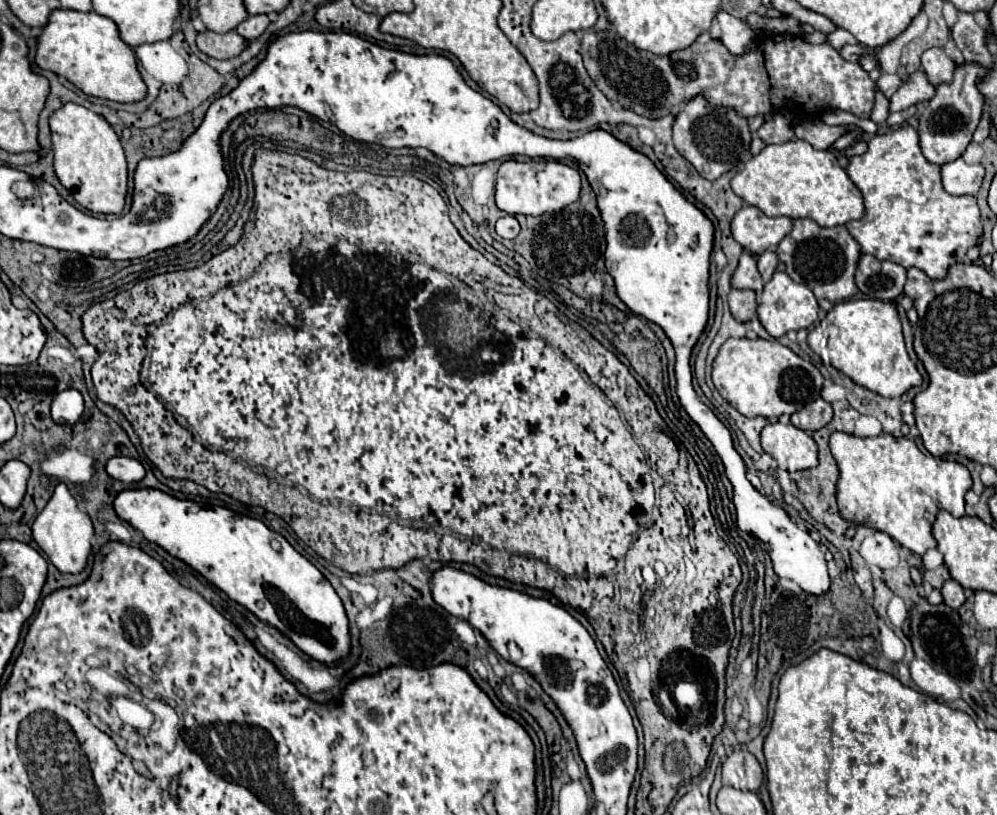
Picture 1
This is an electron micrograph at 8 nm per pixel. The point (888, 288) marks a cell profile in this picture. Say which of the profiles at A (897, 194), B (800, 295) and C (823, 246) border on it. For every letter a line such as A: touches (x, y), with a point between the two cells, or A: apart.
A: touches (885, 259)
B: apart
C: touches (855, 275)

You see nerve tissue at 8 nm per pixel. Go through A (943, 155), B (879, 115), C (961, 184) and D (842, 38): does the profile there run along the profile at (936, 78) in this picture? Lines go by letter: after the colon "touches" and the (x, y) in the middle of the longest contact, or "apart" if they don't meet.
A: touches (951, 80)
B: apart
C: apart
D: apart

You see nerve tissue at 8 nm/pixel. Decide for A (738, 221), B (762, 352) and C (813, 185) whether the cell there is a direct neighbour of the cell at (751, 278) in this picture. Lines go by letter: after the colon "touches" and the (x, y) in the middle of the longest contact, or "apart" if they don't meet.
A: touches (750, 252)
B: apart
C: apart

